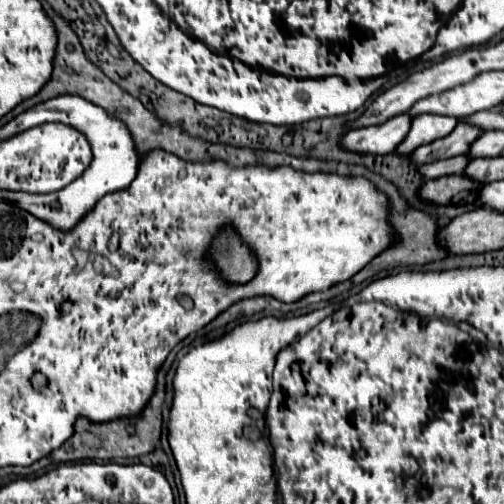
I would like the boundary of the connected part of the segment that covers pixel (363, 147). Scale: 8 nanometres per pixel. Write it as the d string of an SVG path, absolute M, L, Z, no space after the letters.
M397 114L395 118L389 118L383 124L355 128L343 138L343 146L355 152L389 154L399 146L399 142L403 142L403 138L407 138L411 130L411 120L413 116L409 114Z

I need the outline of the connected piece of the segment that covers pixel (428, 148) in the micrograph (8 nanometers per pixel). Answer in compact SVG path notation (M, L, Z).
M459 120L459 124L455 126L455 130L449 136L445 136L441 140L435 140L431 144L419 146L411 154L411 158L417 164L429 164L429 162L435 162L435 160L465 154L471 148L471 142L475 142L481 134L483 134L483 130L479 130L477 126L471 126L469 122Z

